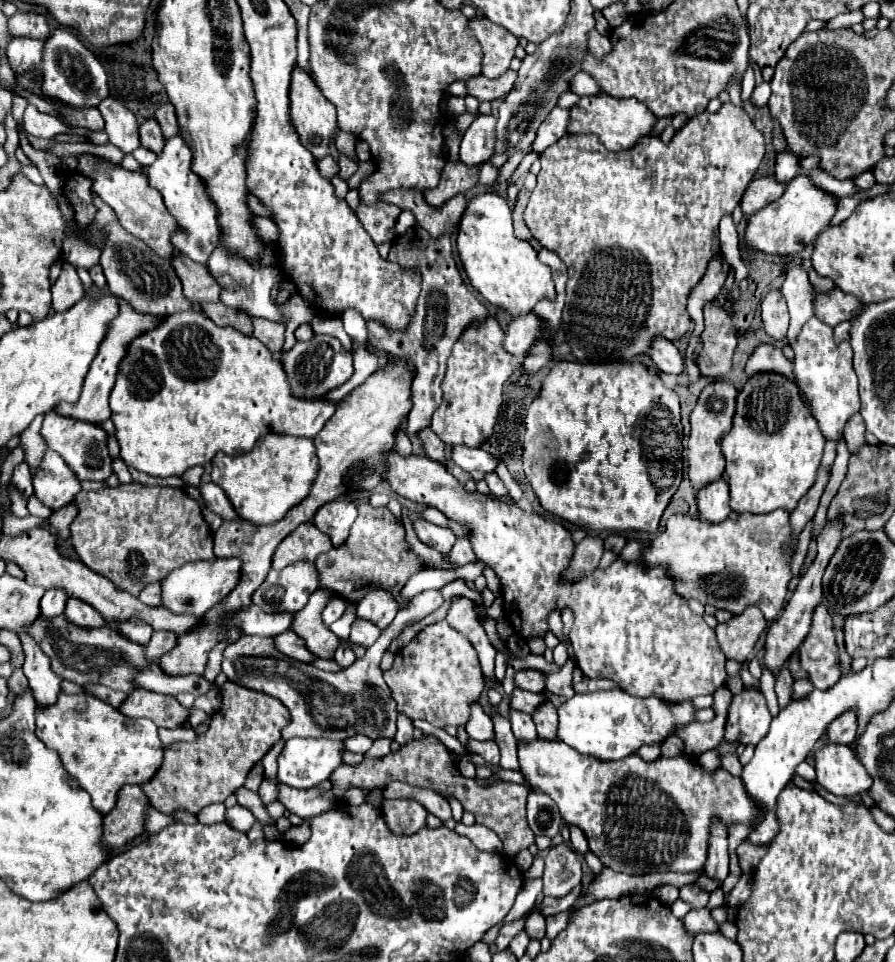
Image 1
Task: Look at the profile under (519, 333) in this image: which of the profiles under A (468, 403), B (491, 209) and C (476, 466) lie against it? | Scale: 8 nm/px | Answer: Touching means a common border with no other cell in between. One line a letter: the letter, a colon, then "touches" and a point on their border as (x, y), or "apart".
A: touches (505, 349)
B: touches (520, 315)
C: apart

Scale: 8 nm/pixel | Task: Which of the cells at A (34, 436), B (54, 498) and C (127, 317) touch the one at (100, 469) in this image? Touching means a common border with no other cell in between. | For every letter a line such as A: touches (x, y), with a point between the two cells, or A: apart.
A: touches (42, 433)
B: touches (66, 463)
C: touches (75, 418)

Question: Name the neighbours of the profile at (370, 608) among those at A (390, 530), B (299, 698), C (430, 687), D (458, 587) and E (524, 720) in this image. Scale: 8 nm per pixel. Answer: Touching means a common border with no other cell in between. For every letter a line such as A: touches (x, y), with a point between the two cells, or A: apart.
A: touches (390, 594)
B: touches (391, 622)
C: apart
D: apart
E: apart

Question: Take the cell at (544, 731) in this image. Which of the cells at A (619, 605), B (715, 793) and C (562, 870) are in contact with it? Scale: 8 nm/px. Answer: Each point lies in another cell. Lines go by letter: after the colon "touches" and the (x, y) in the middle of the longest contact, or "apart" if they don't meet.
A: apart
B: touches (546, 739)
C: apart

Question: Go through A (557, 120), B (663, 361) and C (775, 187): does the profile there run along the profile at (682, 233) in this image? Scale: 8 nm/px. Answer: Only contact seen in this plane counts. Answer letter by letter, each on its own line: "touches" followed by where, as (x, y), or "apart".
A: touches (552, 143)
B: touches (662, 338)
C: touches (746, 189)

